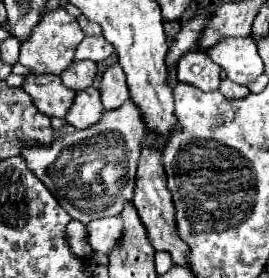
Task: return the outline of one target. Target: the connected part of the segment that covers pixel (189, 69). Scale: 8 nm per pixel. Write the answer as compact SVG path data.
M190 51L182 55L176 65L178 81L198 87L202 91L218 91L220 87L220 67L200 51Z

